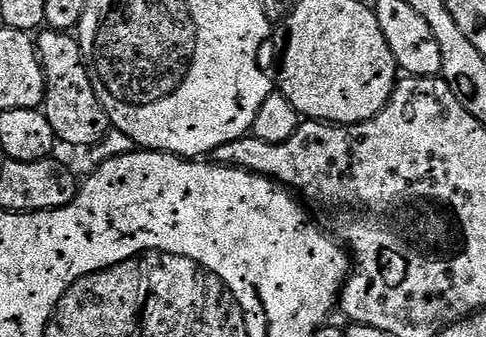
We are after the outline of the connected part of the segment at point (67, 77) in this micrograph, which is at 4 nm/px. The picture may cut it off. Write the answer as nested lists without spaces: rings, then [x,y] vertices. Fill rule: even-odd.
[[[47,29],[38,34],[37,48],[47,88],[41,109],[47,114],[49,127],[53,127],[56,138],[62,144],[64,141],[67,145],[95,145],[113,126],[105,107],[97,99],[97,91],[91,82],[91,73],[83,60],[78,40],[70,32]]]

